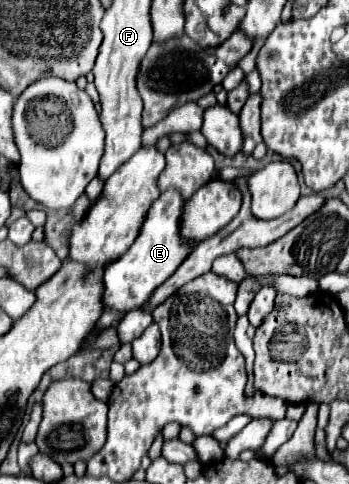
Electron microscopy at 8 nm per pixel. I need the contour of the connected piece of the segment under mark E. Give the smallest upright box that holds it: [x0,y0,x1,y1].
[101,191,193,313]

